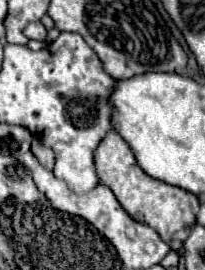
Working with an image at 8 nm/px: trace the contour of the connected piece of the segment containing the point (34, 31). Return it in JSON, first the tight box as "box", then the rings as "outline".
{"box":[23,21,47,41],"outline":[[[41,21],[29,23],[29,25],[23,29],[23,33],[25,33],[27,39],[37,39],[37,41],[45,41],[45,37],[47,37],[47,29],[43,27]]]}

